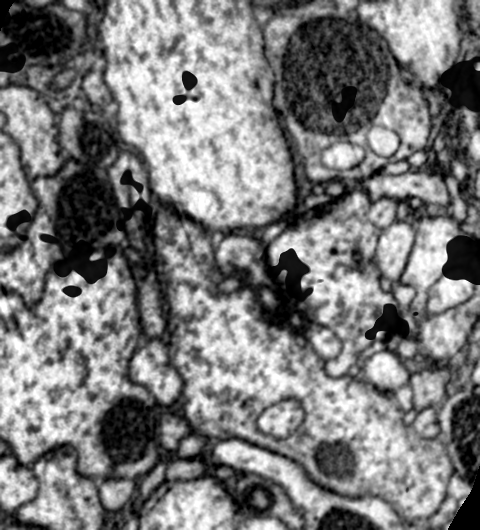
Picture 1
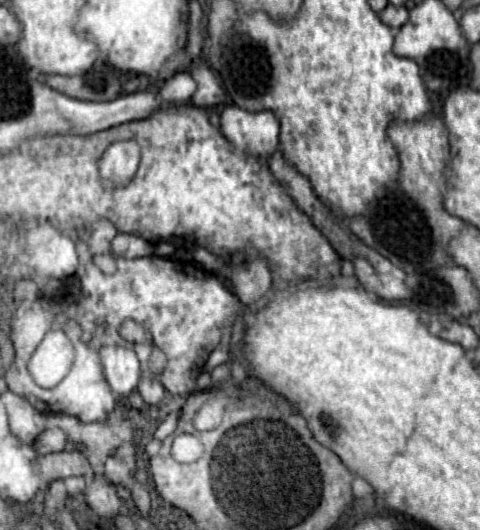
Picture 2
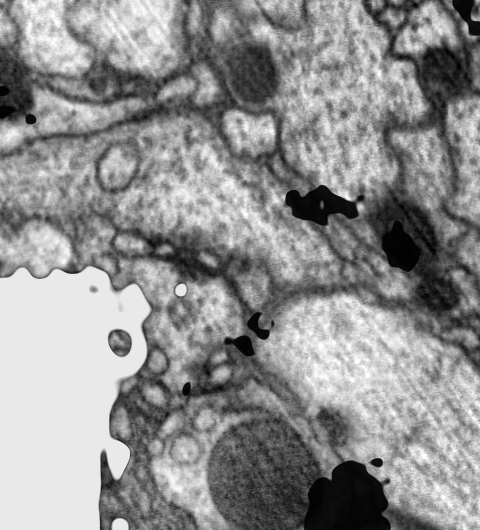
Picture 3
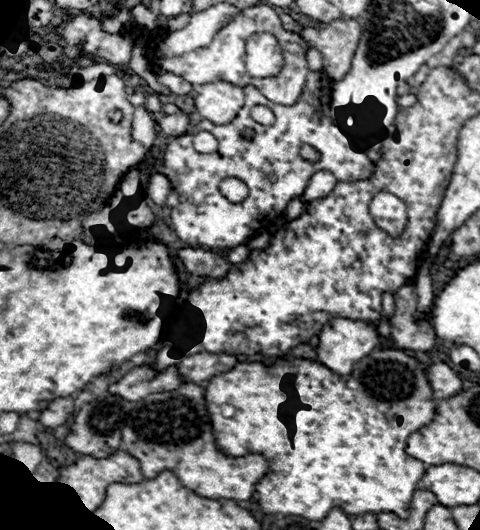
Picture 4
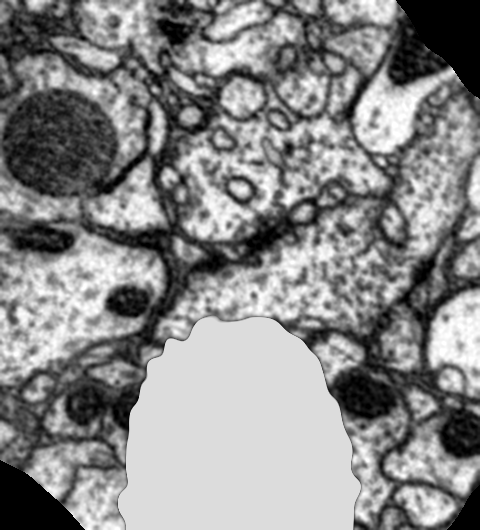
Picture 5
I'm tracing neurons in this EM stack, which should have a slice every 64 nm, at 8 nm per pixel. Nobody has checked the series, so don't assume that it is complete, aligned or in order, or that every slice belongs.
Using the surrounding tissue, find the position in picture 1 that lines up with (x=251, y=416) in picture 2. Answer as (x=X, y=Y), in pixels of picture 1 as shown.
(x=314, y=133)

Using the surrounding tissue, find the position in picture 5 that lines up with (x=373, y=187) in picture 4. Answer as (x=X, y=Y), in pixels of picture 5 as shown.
(x=382, y=204)

